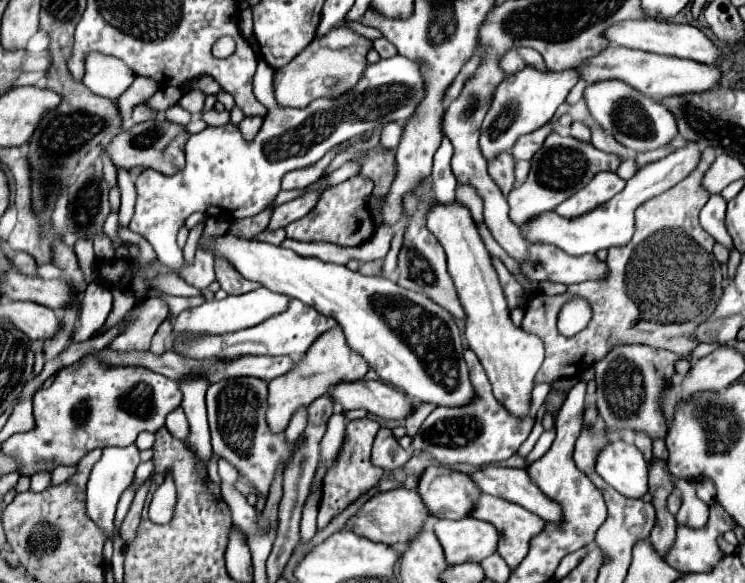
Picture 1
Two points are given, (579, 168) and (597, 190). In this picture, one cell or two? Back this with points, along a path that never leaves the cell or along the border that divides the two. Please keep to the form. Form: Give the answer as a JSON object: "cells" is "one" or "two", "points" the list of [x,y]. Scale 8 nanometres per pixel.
{"cells":"two","points":[[555,210],[561,202],[573,196],[581,188],[587,187],[587,184],[590,184],[590,181],[596,175],[599,175],[599,172],[616,172]]}

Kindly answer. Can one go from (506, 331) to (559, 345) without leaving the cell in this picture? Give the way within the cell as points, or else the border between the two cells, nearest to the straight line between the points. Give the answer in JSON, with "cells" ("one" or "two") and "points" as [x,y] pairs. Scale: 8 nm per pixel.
{"cells":"two","points":[[520,326],[524,331],[540,336],[540,339],[543,339],[544,342],[544,362],[535,376],[534,385]]}

